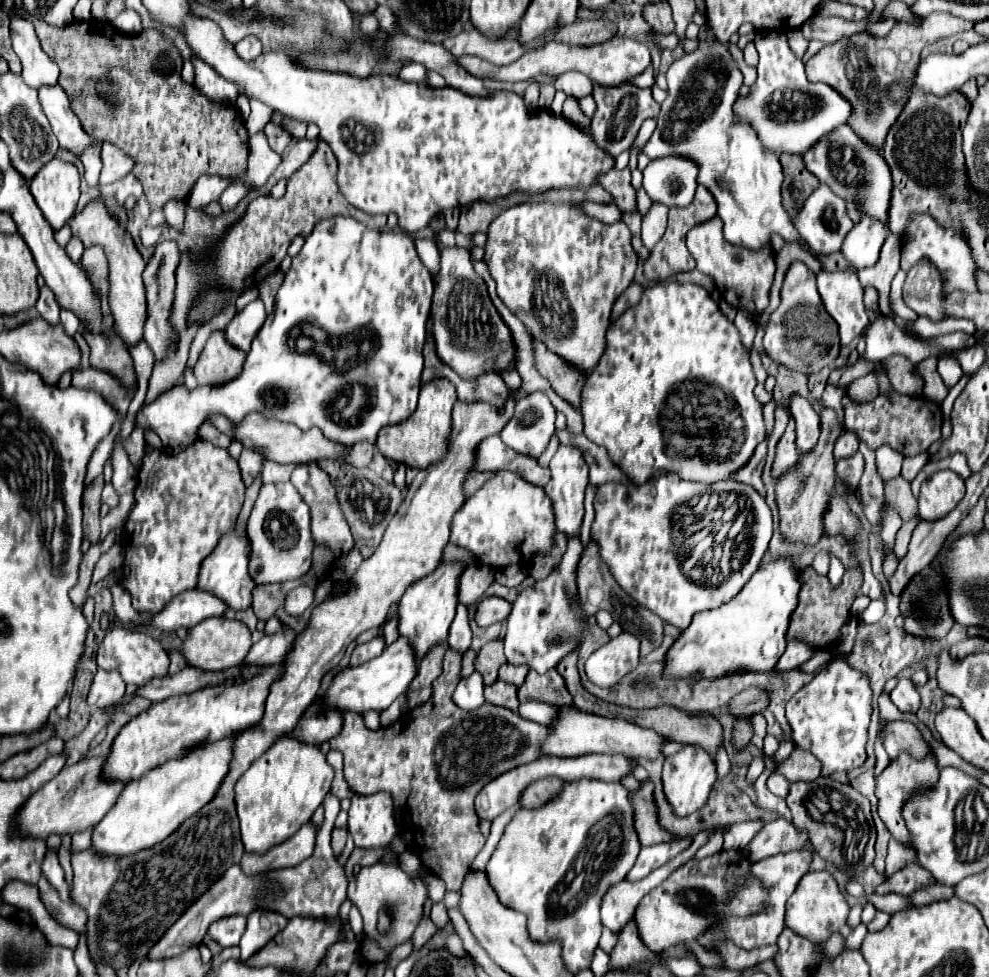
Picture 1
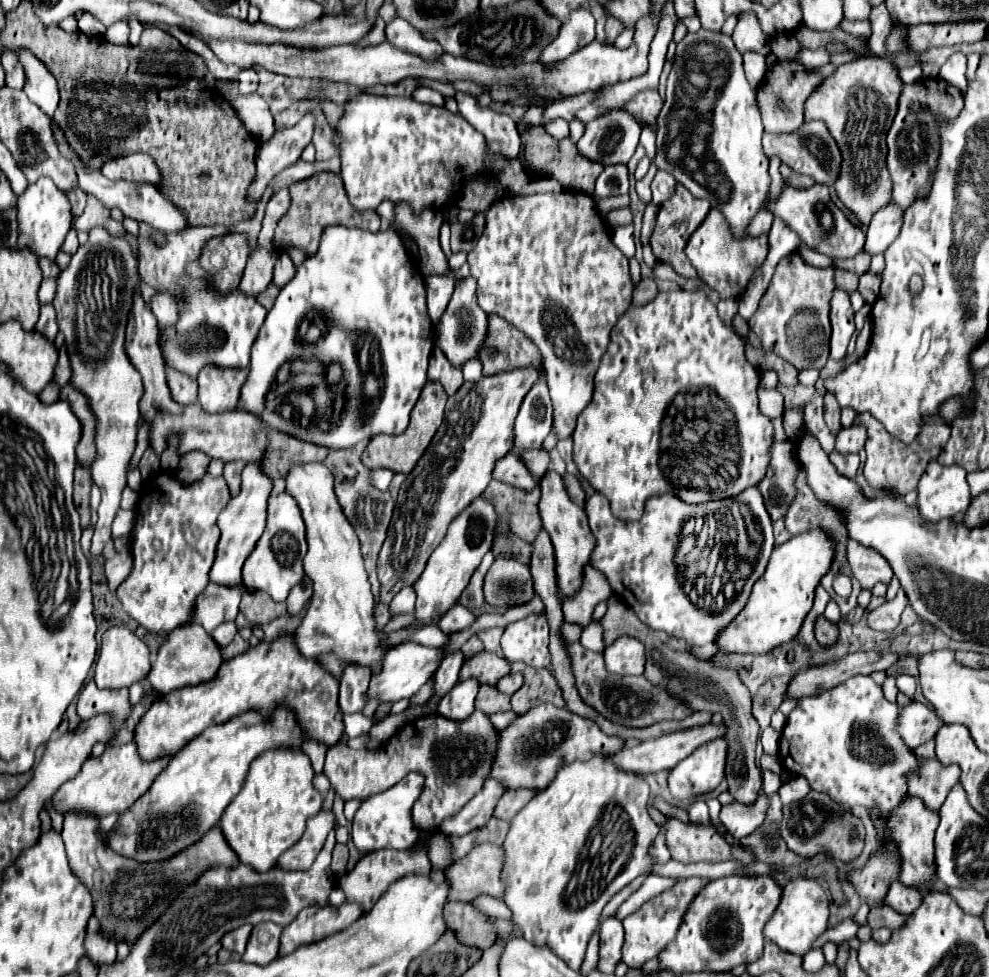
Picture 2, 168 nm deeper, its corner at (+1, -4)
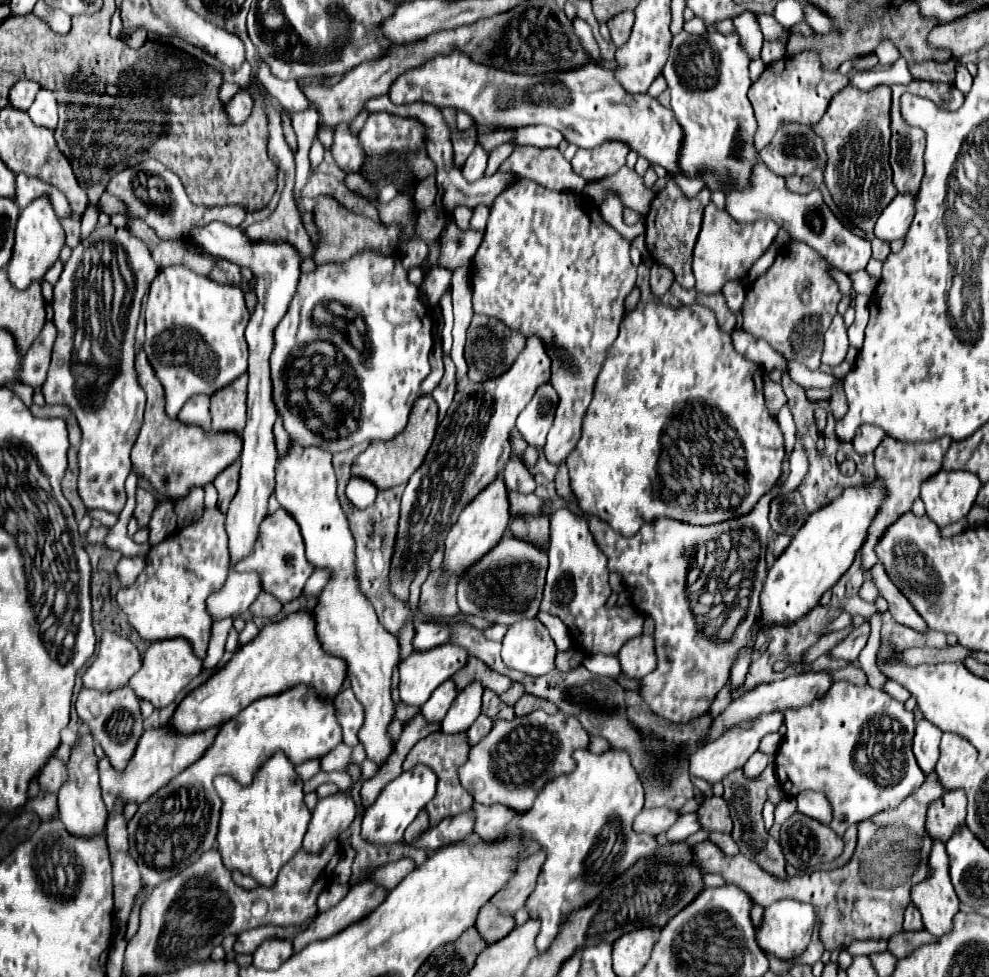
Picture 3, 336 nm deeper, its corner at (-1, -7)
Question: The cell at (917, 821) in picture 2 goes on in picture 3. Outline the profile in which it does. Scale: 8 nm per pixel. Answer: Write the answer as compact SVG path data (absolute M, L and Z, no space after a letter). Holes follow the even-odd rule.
M934 839L934 843L932 843L932 851L930 851L930 859L928 859L928 877L912 887L910 897L912 897L912 903L918 907L918 911L922 913L926 931L930 931L934 937L950 931L950 923L952 923L952 917L958 913L960 901L958 901L954 887L950 883L950 877L948 877L946 849L944 849L944 843L940 839Z

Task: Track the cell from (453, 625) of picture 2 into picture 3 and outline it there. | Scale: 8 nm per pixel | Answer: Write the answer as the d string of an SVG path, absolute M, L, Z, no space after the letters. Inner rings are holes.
M416 623L416 635L414 635L414 649L426 651L430 647L438 647L444 643L450 643L452 637L452 625L448 623Z

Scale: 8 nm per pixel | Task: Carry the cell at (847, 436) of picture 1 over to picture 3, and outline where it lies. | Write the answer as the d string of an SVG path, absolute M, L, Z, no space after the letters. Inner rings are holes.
M862 425L854 439L852 439L852 445L856 449L856 453L860 455L866 455L866 453L872 453L874 447L878 447L878 443L884 439L884 431L878 429L878 427L872 427L872 425Z

